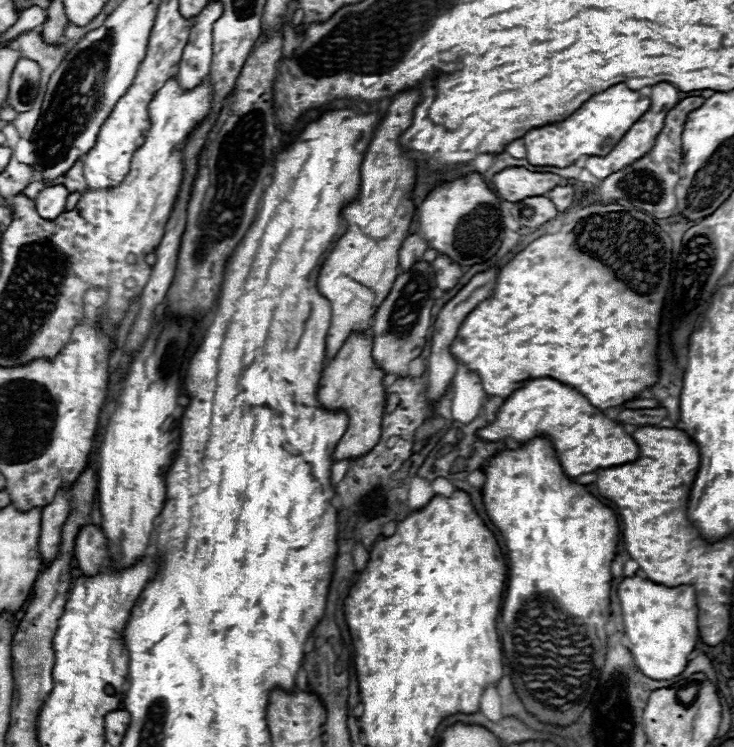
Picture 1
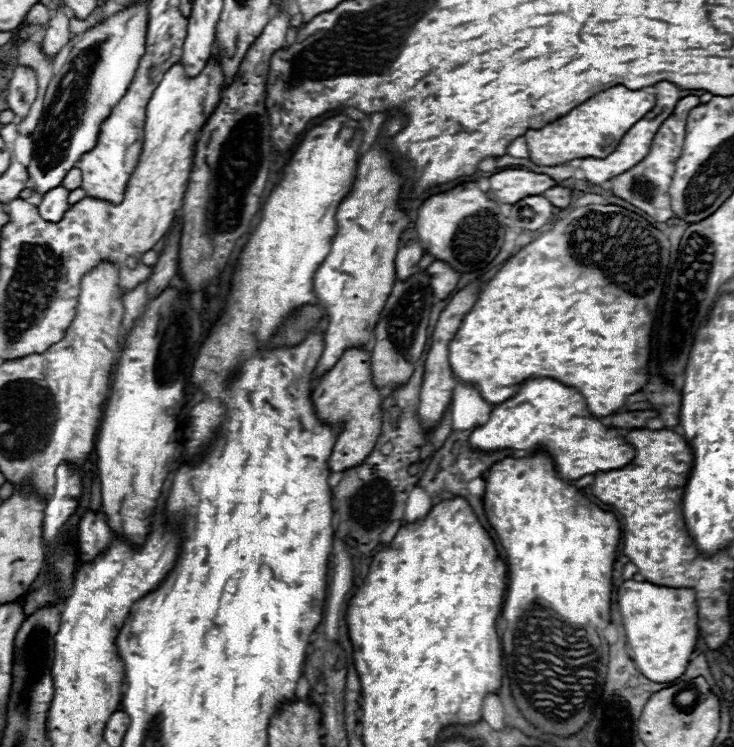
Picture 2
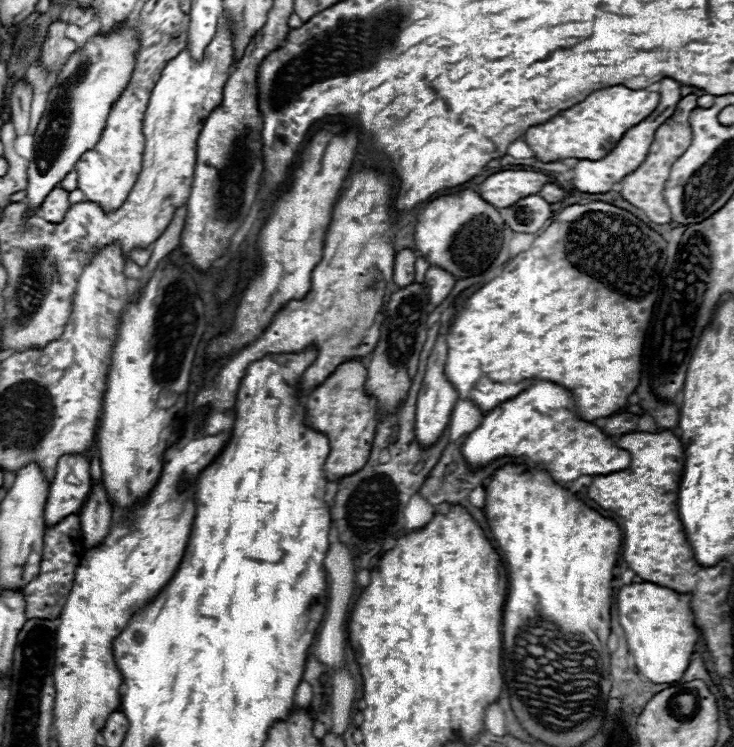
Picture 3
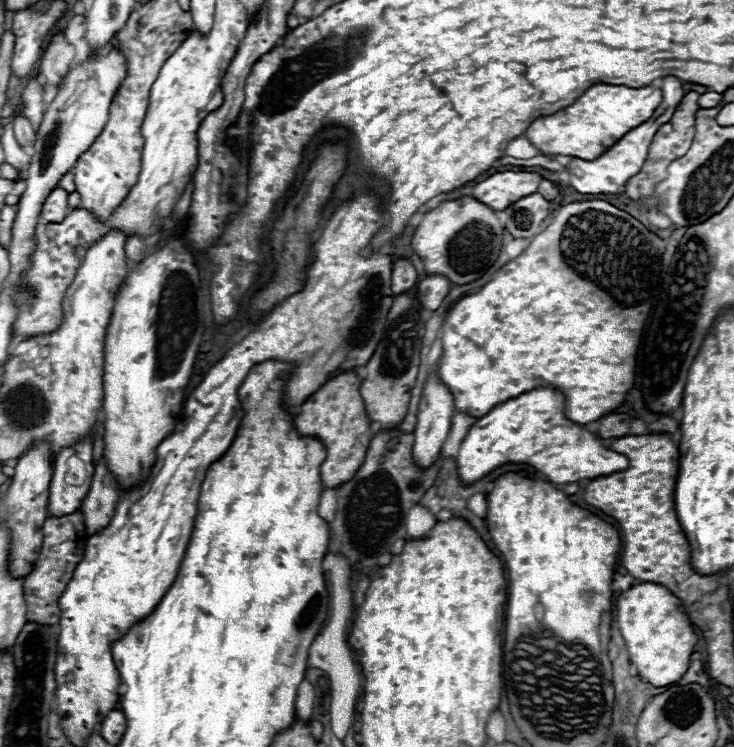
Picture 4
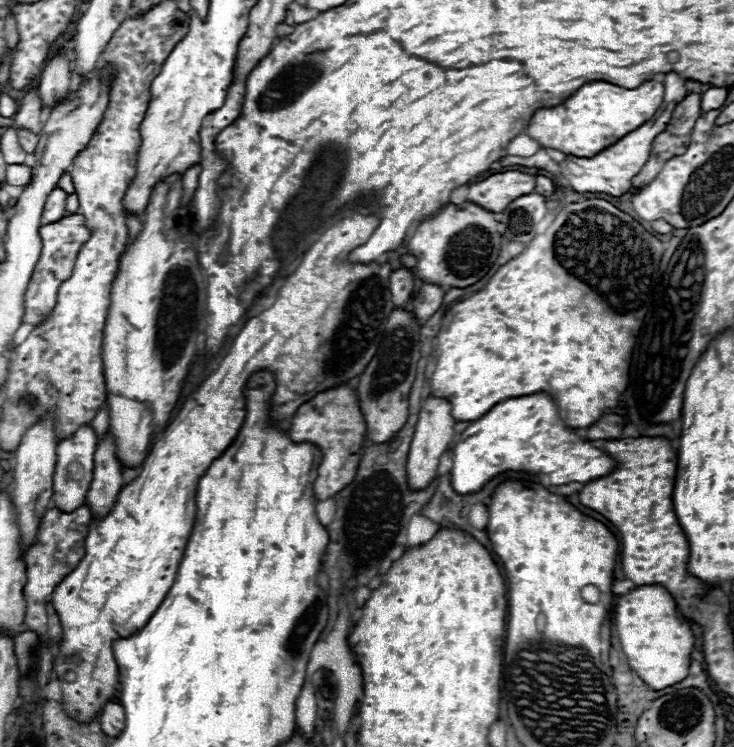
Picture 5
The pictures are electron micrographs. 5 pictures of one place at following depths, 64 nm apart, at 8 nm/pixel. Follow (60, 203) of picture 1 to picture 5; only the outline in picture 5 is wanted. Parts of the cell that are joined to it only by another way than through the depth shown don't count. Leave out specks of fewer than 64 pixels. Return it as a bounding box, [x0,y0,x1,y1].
[42,188,68,224]

